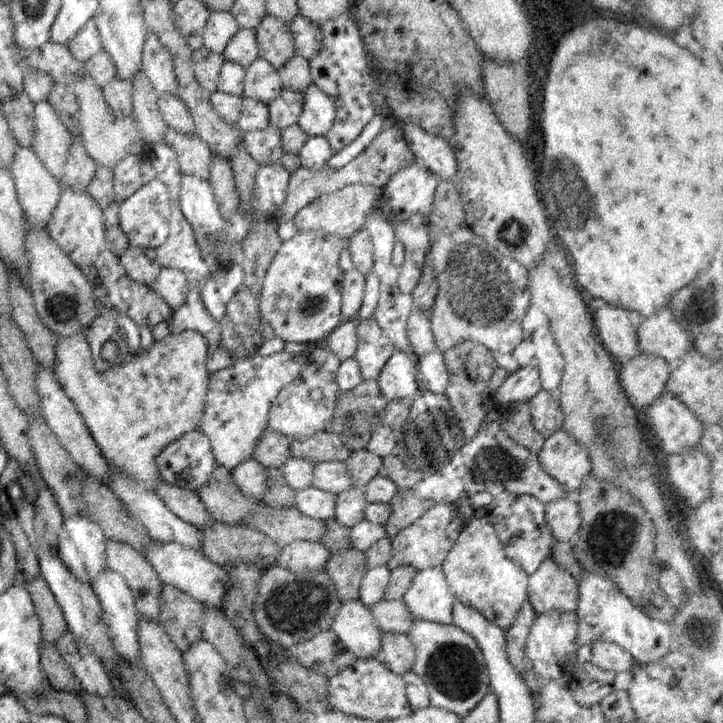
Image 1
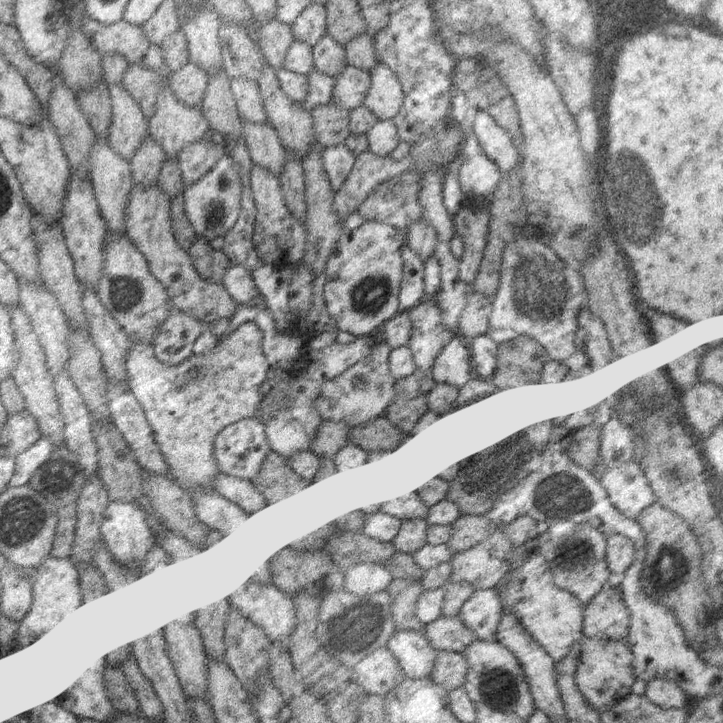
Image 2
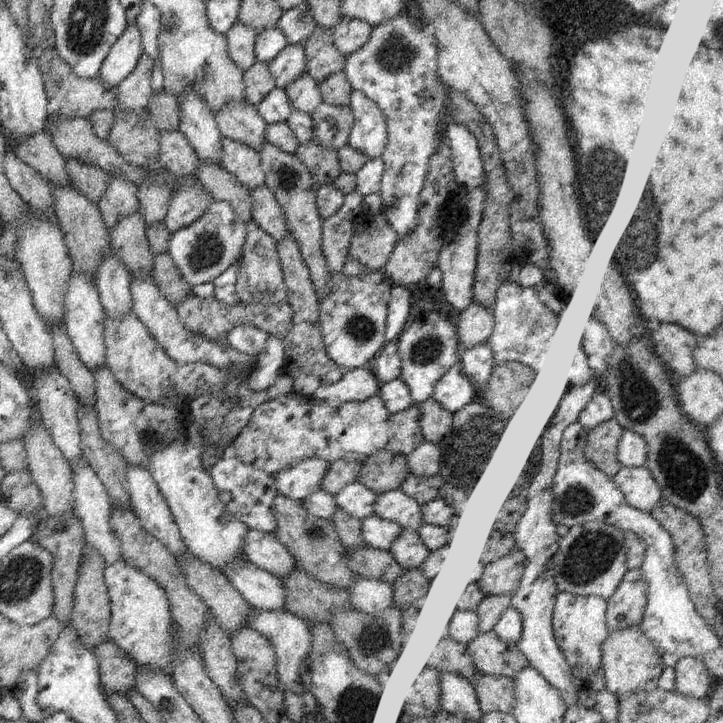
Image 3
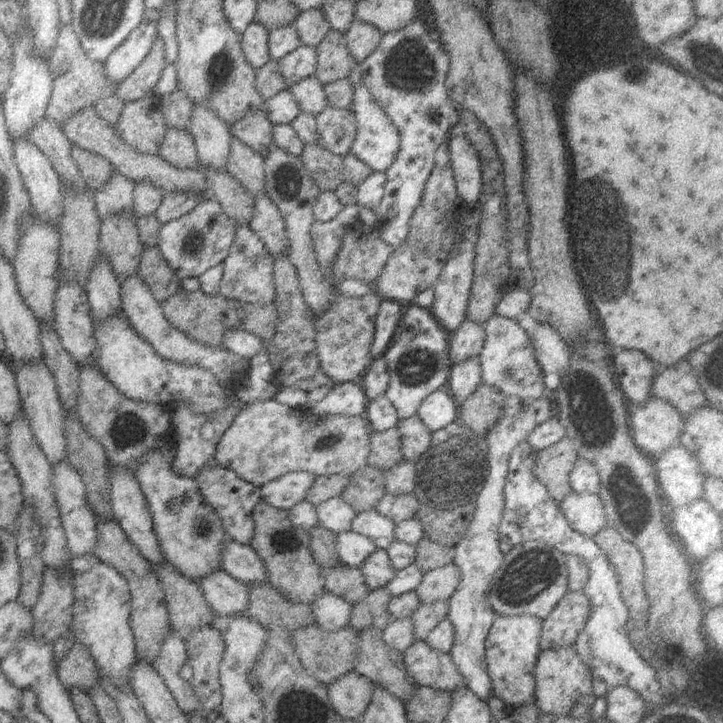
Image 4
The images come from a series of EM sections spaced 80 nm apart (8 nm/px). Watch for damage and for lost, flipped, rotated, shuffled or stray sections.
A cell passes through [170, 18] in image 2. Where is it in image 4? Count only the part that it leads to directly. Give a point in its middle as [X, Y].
[142, 84]

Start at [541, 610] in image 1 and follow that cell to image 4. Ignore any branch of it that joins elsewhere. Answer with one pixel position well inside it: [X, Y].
[563, 628]

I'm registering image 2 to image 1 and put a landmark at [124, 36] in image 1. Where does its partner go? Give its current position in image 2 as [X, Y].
[199, 12]

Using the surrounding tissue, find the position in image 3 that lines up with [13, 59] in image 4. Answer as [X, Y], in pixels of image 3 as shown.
[1, 86]

